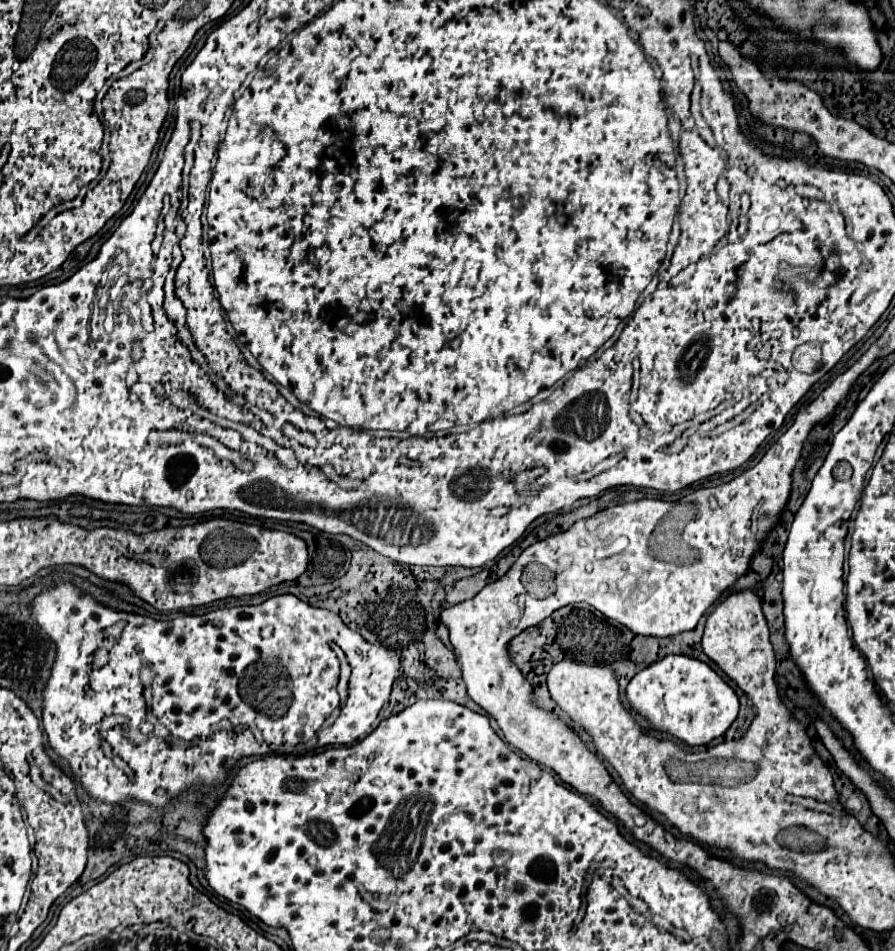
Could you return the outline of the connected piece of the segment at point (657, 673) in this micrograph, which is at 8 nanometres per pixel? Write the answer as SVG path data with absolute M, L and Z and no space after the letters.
M670 654L640 670L626 688L630 706L654 730L662 730L688 746L704 746L724 736L736 720L740 702L736 692L706 662L684 654Z

